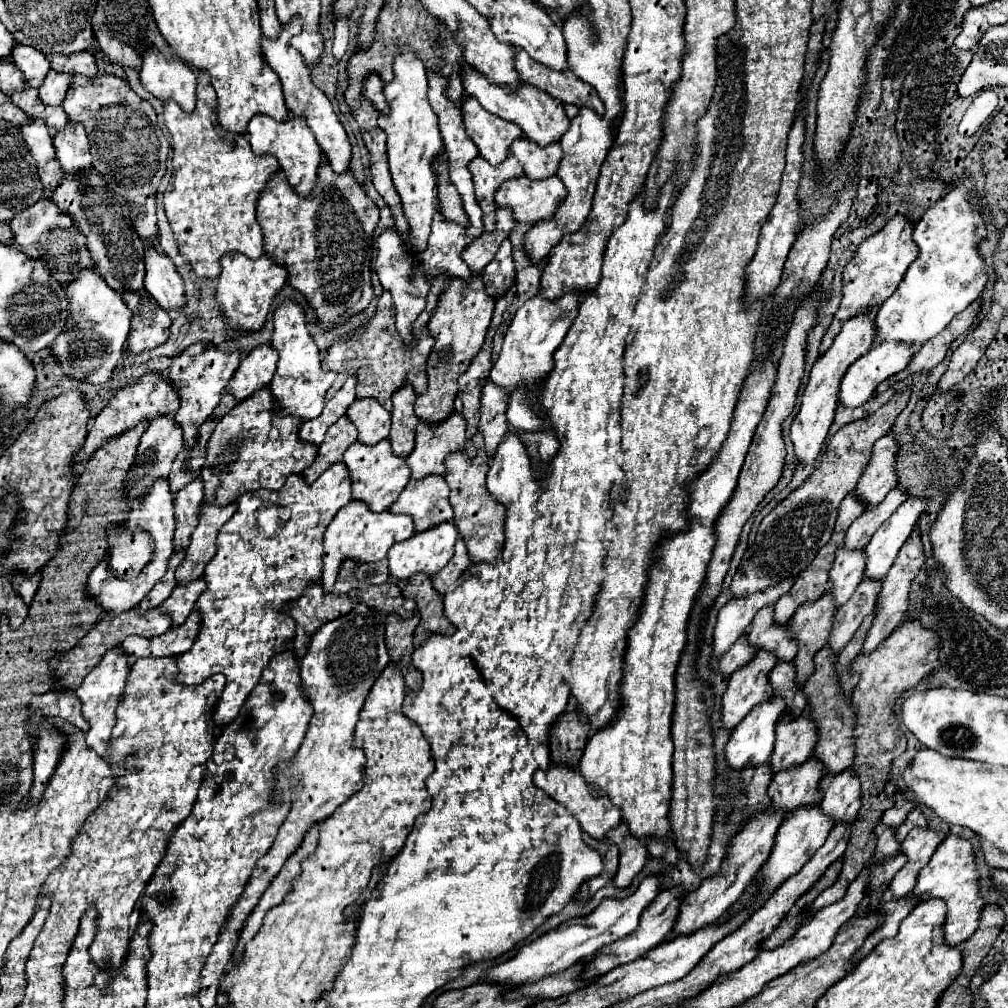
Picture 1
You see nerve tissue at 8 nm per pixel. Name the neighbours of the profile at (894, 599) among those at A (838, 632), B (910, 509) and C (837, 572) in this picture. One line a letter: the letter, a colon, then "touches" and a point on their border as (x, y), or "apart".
A: touches (878, 594)
B: touches (898, 552)
C: apart

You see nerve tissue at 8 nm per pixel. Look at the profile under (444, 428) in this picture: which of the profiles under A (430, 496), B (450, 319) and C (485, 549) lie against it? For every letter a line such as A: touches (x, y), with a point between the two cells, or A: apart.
A: touches (426, 476)
B: touches (439, 422)
C: touches (446, 457)

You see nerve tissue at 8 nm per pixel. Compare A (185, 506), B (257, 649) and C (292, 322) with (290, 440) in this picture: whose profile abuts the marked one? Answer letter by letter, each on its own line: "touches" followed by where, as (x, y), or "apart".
A: touches (203, 490)
B: touches (281, 486)
C: touches (280, 413)

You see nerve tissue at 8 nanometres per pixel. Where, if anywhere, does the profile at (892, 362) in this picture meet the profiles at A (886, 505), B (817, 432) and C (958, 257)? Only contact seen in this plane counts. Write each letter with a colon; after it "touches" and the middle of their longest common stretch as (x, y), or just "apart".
A: apart
B: touches (846, 371)
C: touches (898, 341)

